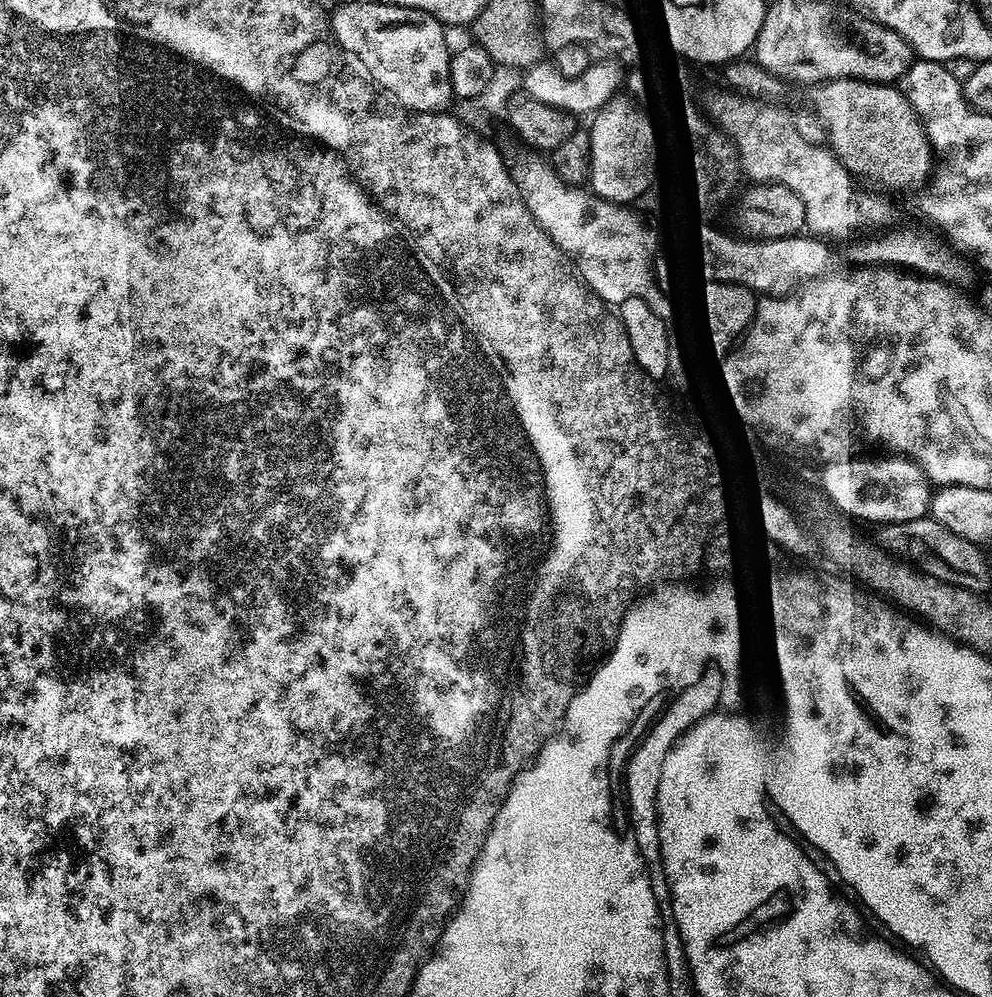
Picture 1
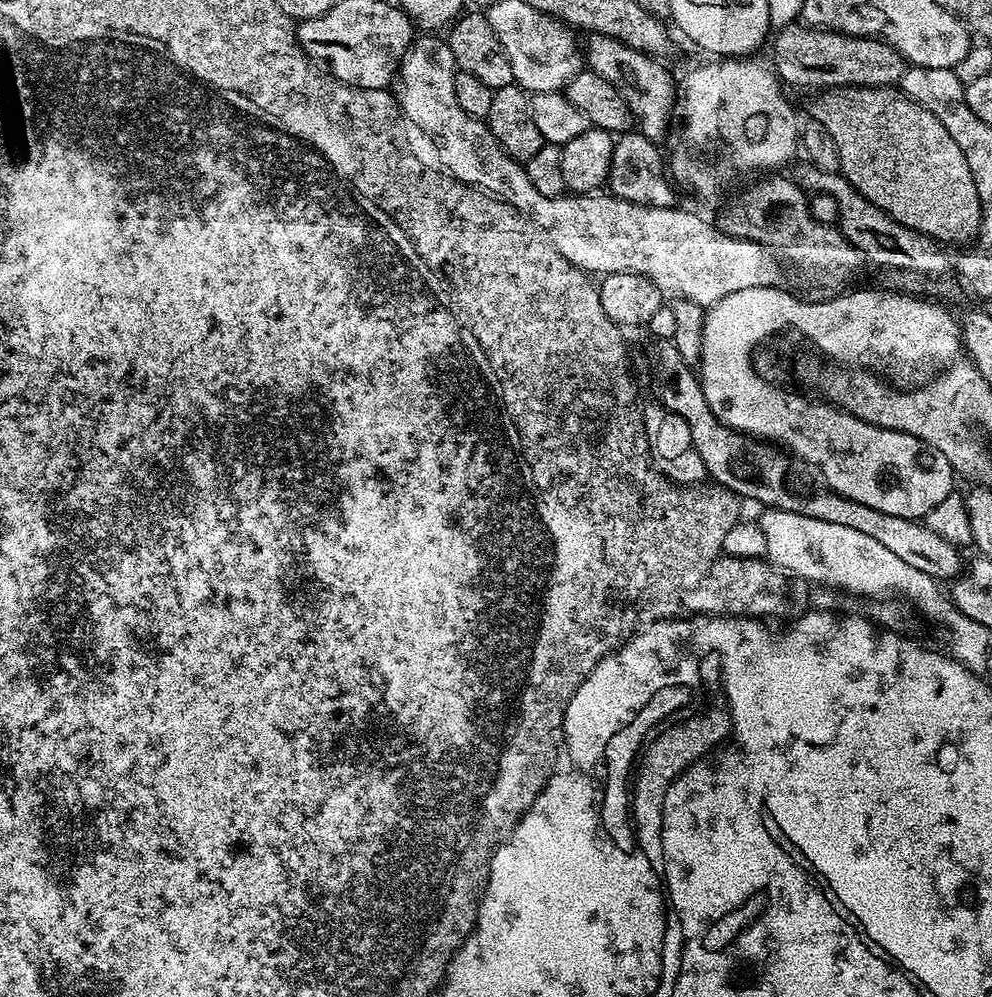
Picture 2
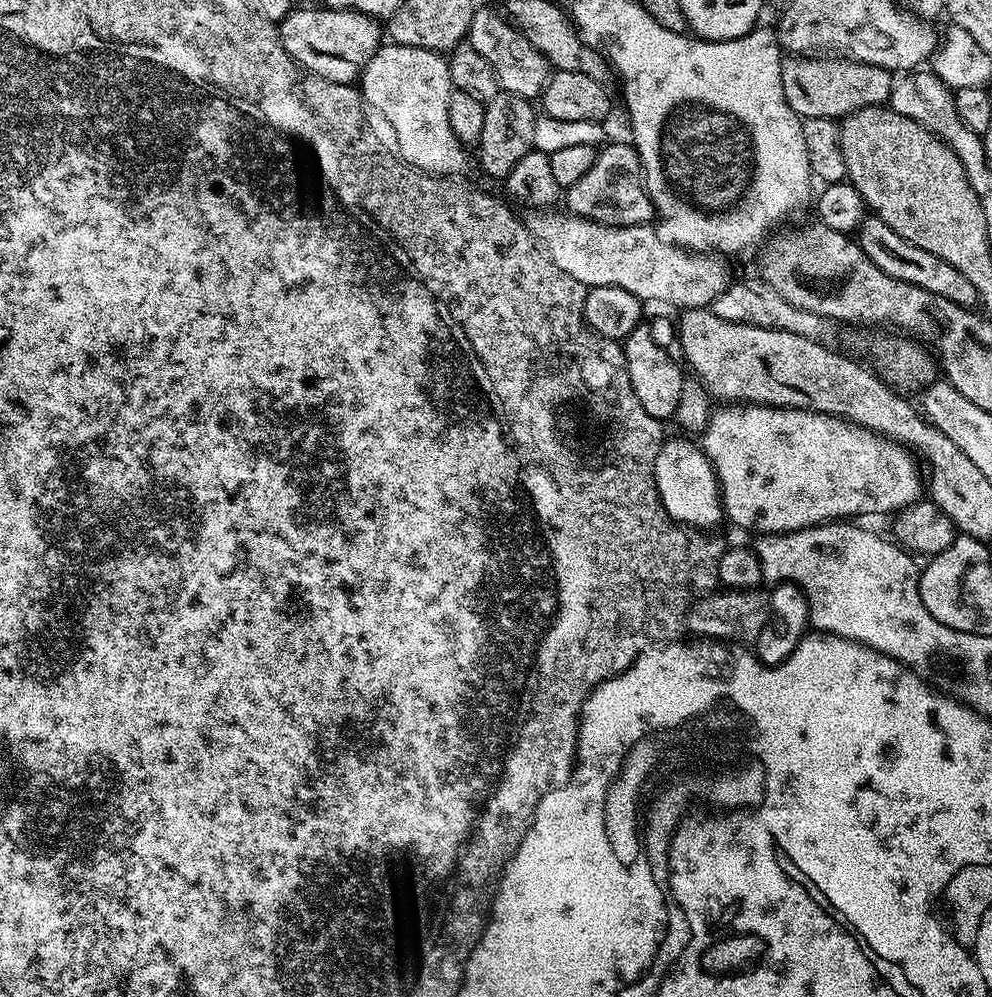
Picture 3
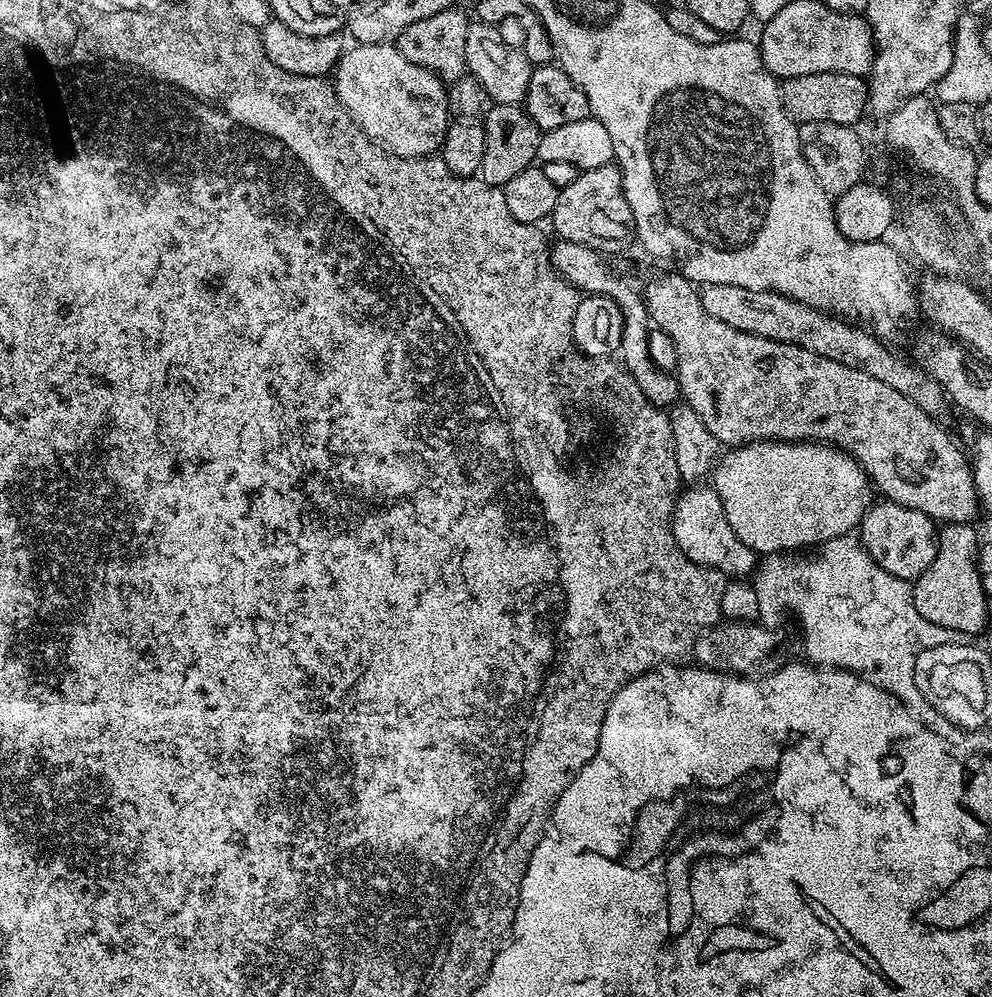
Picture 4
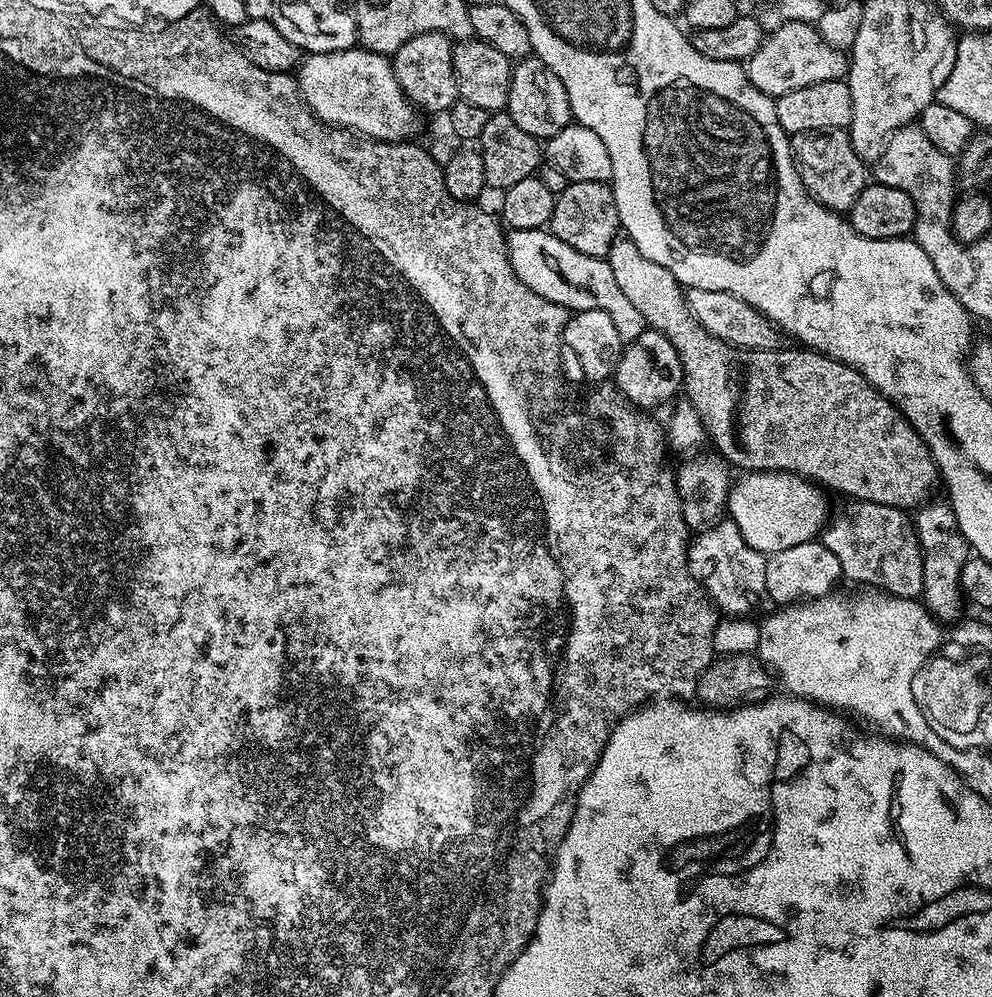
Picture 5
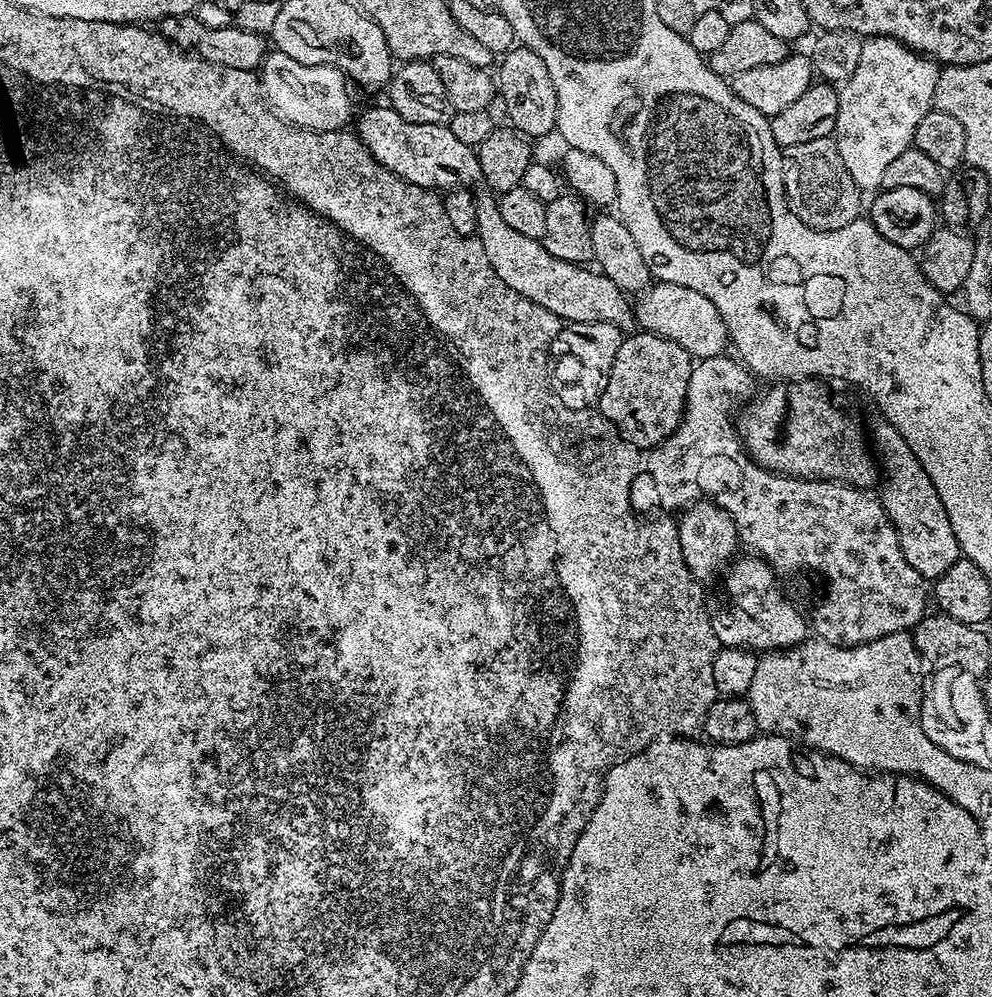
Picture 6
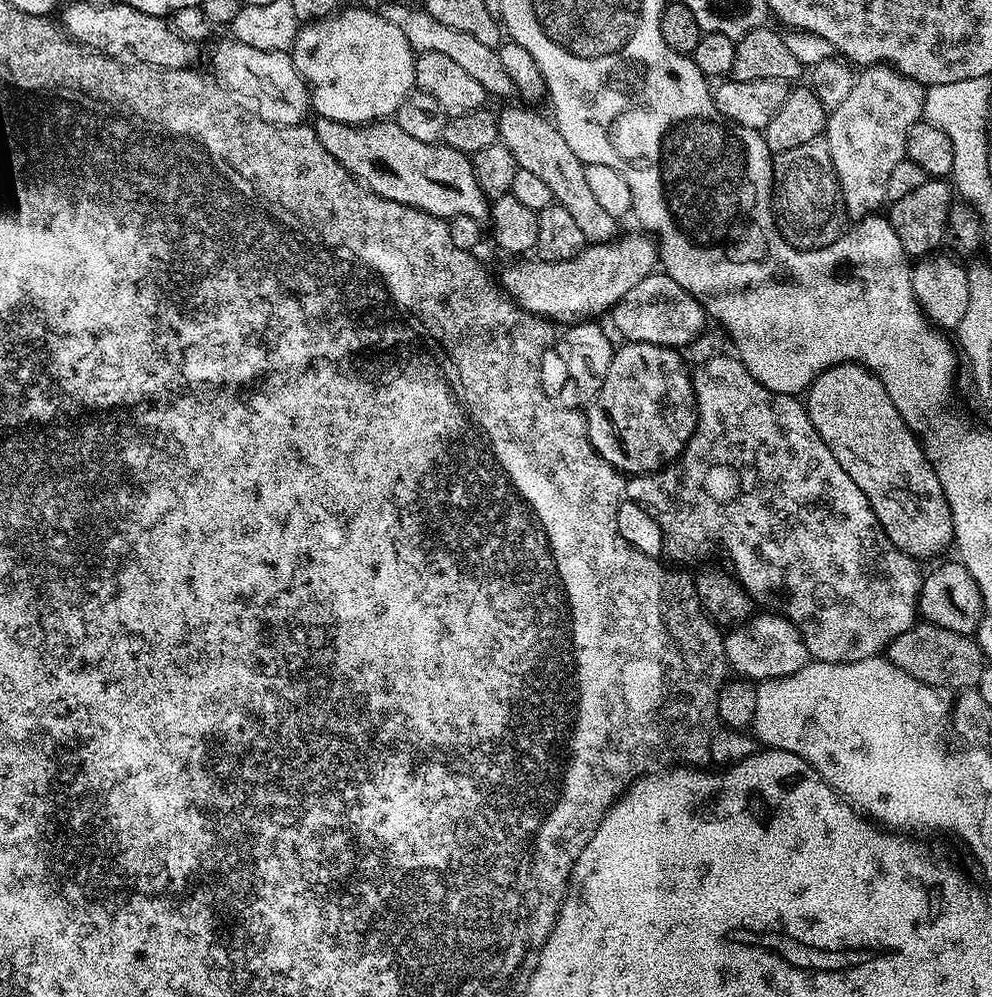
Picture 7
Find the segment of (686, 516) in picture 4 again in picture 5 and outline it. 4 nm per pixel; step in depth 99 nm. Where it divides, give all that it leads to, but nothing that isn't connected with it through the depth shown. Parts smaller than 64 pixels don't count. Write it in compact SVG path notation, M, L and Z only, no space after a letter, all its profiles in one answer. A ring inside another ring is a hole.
M730 518L697 533L689 543L688 569L691 576L702 585L713 605L731 617L749 615L758 602L758 596L765 593L766 562L767 555L750 548Z

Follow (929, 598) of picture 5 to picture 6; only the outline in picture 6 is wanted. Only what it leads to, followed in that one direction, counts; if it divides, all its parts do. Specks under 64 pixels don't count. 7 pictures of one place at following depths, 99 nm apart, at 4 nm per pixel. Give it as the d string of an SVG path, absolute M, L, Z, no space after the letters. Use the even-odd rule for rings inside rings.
M880 422L876 428L874 448L882 457L883 467L885 464L892 468L884 480L884 489L878 493L878 499L898 534L902 554L906 562L910 562L910 566L918 570L923 580L935 582L962 557L954 526L950 526L950 518L946 514L946 506L942 498L938 498L934 482L930 482L930 474L922 470L918 458L912 453L910 446L906 446L902 434L898 434L893 424Z

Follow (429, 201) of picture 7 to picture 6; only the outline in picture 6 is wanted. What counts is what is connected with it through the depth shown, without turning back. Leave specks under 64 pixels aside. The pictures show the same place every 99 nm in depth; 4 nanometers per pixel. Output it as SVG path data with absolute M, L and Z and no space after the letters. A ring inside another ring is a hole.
M383 106L384 108L370 108L366 112L358 116L358 124L360 120L360 128L358 127L358 135L360 140L370 150L370 154L380 165L386 170L390 170L394 174L398 174L406 182L410 182L414 186L422 186L423 188L431 188L433 190L451 190L459 189L461 186L473 186L472 184L480 184L482 177L480 174L480 158L477 149L466 146L466 142L460 139L448 129L447 124L419 124L418 122L406 122L406 118L398 115L391 106ZM484 190L475 199L475 235L486 250L490 266L494 266L494 274L498 274L498 278L502 278L502 282L506 282L510 290L530 298L530 302L538 302L538 306L546 306L546 310L568 324L612 323L624 334L631 333L637 327L634 304L626 295L625 289L610 282L610 278L606 278L599 270L591 272L591 267L554 258L540 240L531 240L508 226L503 221L497 197L491 191Z

